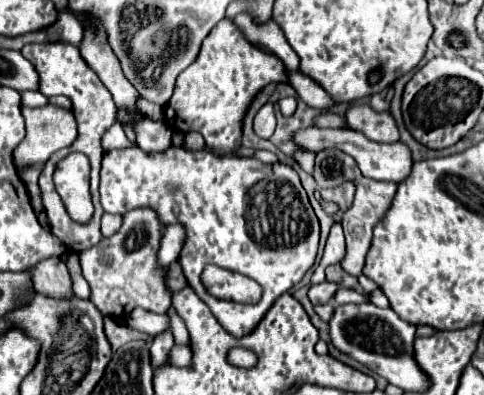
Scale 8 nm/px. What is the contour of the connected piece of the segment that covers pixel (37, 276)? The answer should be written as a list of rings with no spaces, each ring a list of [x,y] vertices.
[[[60,257],[44,259],[36,263],[36,267],[28,269],[32,277],[32,285],[36,291],[50,297],[68,297],[72,295],[72,281],[66,269],[66,263]]]

